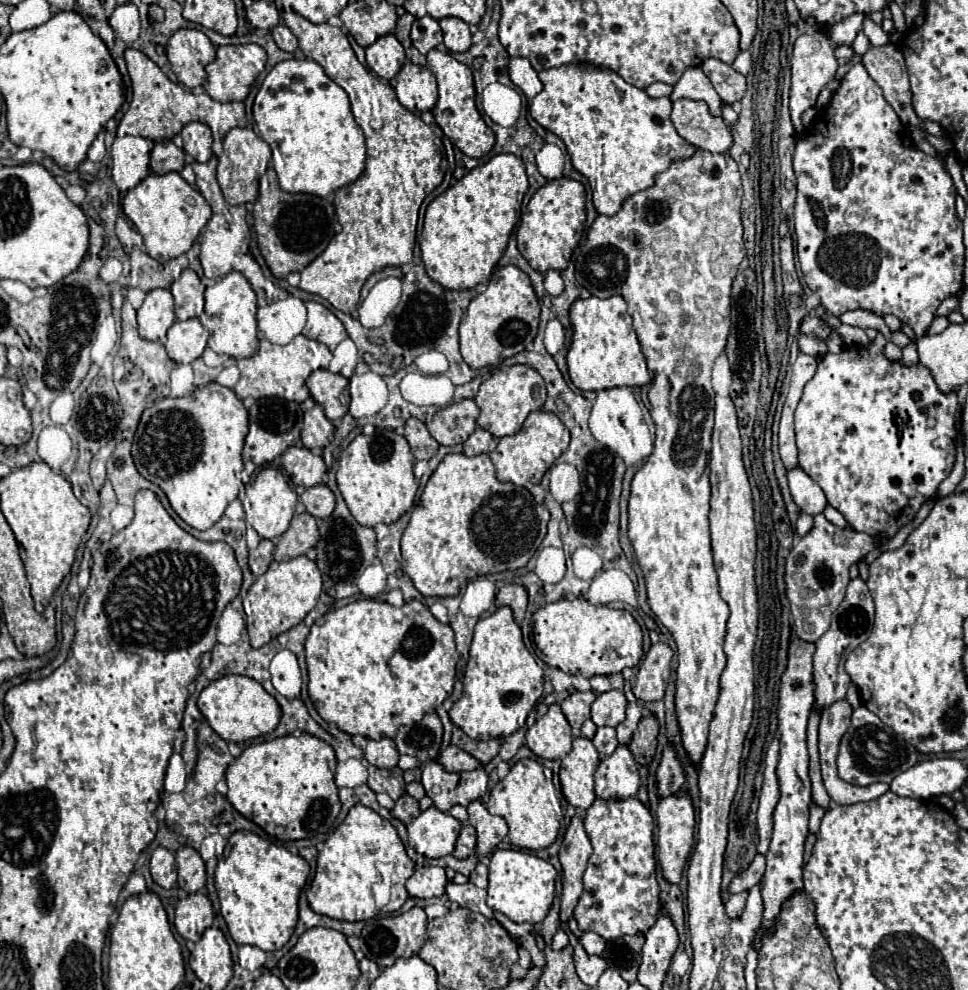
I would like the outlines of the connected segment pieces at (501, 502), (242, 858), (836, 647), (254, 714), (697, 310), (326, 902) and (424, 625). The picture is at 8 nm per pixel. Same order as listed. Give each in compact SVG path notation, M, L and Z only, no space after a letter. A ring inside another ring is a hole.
M463 453L447 455L437 471L429 477L417 507L411 513L409 525L401 537L403 571L411 577L413 585L427 597L455 597L459 587L477 575L501 573L525 567L541 545L547 533L549 511L545 505L537 503L525 487L515 487L513 483L501 483L495 477L495 467L489 455L467 457Z
M235 831L215 869L215 887L221 915L237 945L255 945L263 951L281 949L295 931L299 893L309 877L309 863L285 847L249 831Z
M861 577L851 579L851 583L847 585L847 593L845 593L843 603L833 613L831 627L815 643L817 651L813 657L813 667L815 667L813 675L815 675L815 685L817 685L817 689L815 689L815 707L817 709L825 709L831 703L835 703L837 699L845 697L851 679L843 671L843 663L845 663L847 655L853 649L857 649L871 635L873 619L875 619L875 607L873 607L873 599L871 599L867 583Z
M225 675L225 677L209 683L201 691L201 695L197 699L197 707L205 715L211 729L221 739L235 741L235 743L243 743L247 739L271 733L281 719L281 707L275 701L275 697L269 695L261 687L261 683L257 683L255 679L243 677L243 675Z
M699 149L699 151L697 151L697 155L693 155L693 157L689 157L689 159L683 159L683 161L673 161L673 165L671 165L665 173L657 175L657 179L655 179L655 187L651 187L651 189L645 189L645 191L639 191L639 193L631 195L631 197L623 203L623 207L621 207L621 211L619 211L617 215L613 215L613 217L599 215L599 217L593 221L593 225L591 225L591 229L589 229L589 235L587 235L587 241L585 241L585 245L581 247L581 253L579 253L577 261L575 261L575 279L577 279L577 283L579 283L581 287L585 287L591 295L595 295L595 297L599 297L599 299L605 299L605 297L611 297L611 295L621 295L621 297L627 301L627 313L629 313L629 315L631 315L631 319L633 319L633 329L635 329L635 333L637 333L637 337L639 337L641 351L643 351L643 355L645 355L645 359L647 359L647 367L649 367L649 371L654 373L651 385L653 385L659 377L661 377L661 379L665 379L665 381L669 381L669 385L671 385L671 391L669 391L669 411L671 411L671 417L677 421L677 425L657 425L657 423L655 423L655 445L653 445L653 453L651 453L651 457L643 463L643 467L637 471L637 475L633 477L633 483L631 483L631 497L629 497L629 529L627 529L627 533L629 533L629 539L631 539L631 543L633 543L633 549L635 549L637 561L639 561L639 565L641 565L641 569L643 569L643 573L645 573L645 581L647 581L647 595L649 595L649 607L653 609L653 613L657 615L657 619L659 619L659 621L661 621L661 623L663 623L663 625L671 631L671 635L673 635L673 639L675 639L675 643L677 643L677 655L679 655L679 667L677 667L677 693L675 693L677 721L679 721L679 729L681 729L681 741L683 741L683 747L685 747L685 751L687 751L689 759L691 759L691 761L695 761L695 763L697 763L697 759L701 759L701 751L705 751L705 735L709 735L709 719L713 717L713 703L717 703L717 679L721 677L721 671L725 669L723 637L725 637L725 623L727 623L727 619L729 619L729 607L727 607L727 603L721 599L721 595L719 595L719 591L717 591L717 573L715 573L715 567L713 567L713 555L711 555L711 538L709 529L709 501L711 489L709 481L710 467L707 463L709 463L709 451L711 451L711 429L713 429L713 407L715 407L715 391L713 391L713 387L711 387L711 369L713 369L715 359L717 359L717 357L725 351L727 335L729 335L731 329L731 283L733 283L733 279L735 279L735 275L737 275L739 263L741 263L741 261L745 259L745 255L747 255L745 245L743 245L743 225L741 225L741 213L739 213L741 195L743 195L743 187L741 187L741 177L739 177L739 171L737 171L737 163L735 163L735 161L733 161L727 153L725 153L725 155L713 155L713 153L709 153L709 151Z
M353 805L345 821L331 833L331 837L325 841L323 851L319 852L317 873L315 879L311 881L311 887L307 889L307 899L311 909L319 915L327 915L341 921L371 919L377 913L393 913L401 909L401 905L409 897L405 889L405 881L413 875L413 871L415 865L405 853L397 829L379 813L375 813L371 807ZM377 861L395 865L395 875L391 881L391 901L381 909L375 905L371 893L371 885L381 881L381 875L375 867Z
M359 599L341 609L327 611L313 627L305 641L305 655L309 667L309 697L317 713L335 723L349 735L365 735L367 739L395 737L401 725L413 725L423 719L451 695L455 683L455 665L459 655L455 651L453 629L439 623L431 611L417 599L403 607L393 607L385 601Z

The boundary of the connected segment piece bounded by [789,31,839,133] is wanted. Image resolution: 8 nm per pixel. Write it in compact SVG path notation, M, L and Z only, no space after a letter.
M813 31L813 35L801 35L795 45L793 45L793 57L791 57L791 91L789 91L789 113L791 113L791 123L795 127L795 133L803 131L801 115L815 105L815 99L819 91L835 77L837 73L837 59L833 49L829 47L829 41L825 39L823 33Z

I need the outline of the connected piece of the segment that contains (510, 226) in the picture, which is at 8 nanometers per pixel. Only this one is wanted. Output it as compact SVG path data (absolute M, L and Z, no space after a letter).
M501 153L435 197L427 205L425 227L418 235L427 275L451 291L473 289L479 283L487 283L519 221L527 187L523 159Z

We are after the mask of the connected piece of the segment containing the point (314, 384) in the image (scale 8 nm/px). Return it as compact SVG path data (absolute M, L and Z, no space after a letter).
M317 369L309 375L307 387L311 397L325 409L325 415L335 421L341 419L348 412L347 405L341 405L340 397L343 389L349 385L349 380L343 375L331 373L327 369Z

